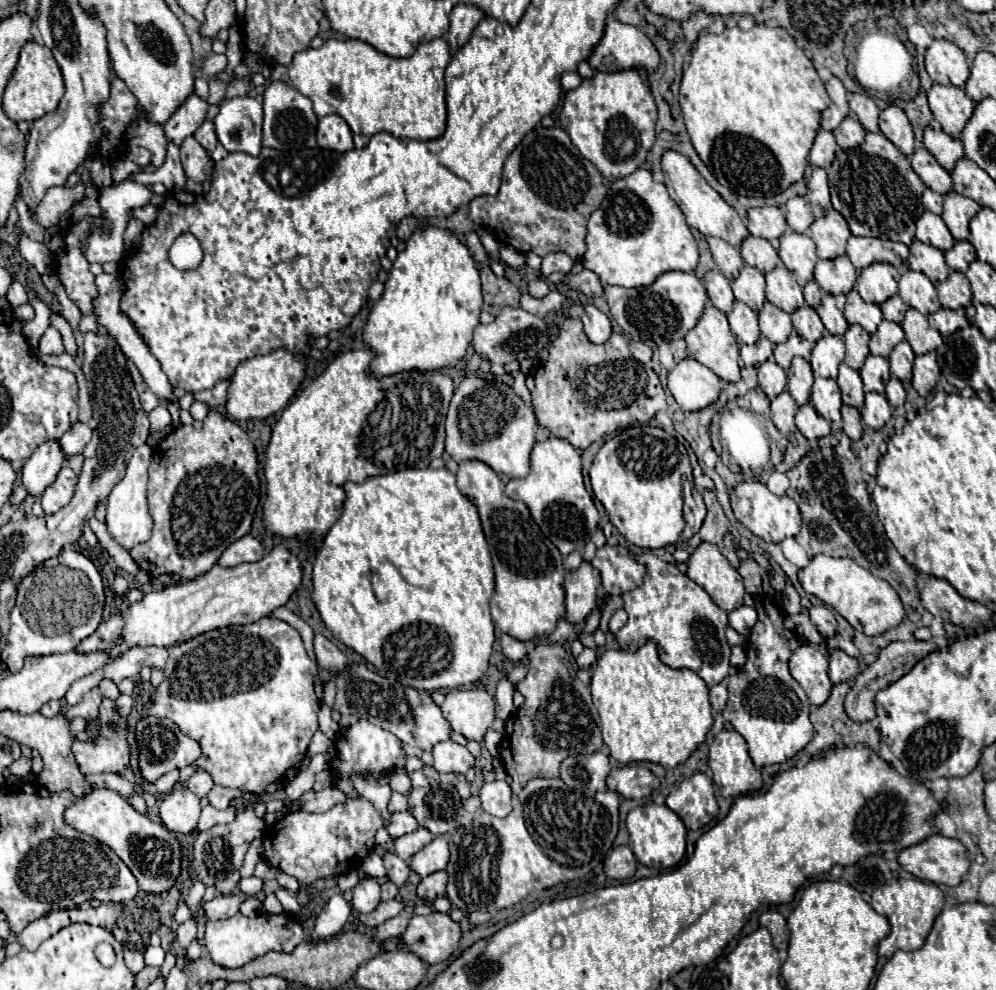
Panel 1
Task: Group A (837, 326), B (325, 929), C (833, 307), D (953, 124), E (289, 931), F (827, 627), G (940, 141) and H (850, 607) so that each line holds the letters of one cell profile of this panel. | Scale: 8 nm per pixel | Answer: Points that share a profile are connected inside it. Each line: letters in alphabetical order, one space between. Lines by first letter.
A C
B
D
E
F
G
H

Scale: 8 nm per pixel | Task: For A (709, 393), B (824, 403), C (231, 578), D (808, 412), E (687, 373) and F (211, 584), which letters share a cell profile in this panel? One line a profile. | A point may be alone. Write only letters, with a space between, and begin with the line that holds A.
A E
B
C F
D

